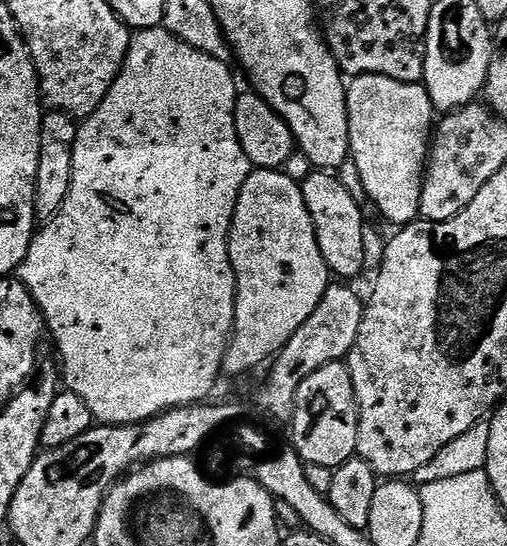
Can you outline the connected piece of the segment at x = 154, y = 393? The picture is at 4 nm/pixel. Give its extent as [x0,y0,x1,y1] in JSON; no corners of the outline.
[18,26,254,425]

